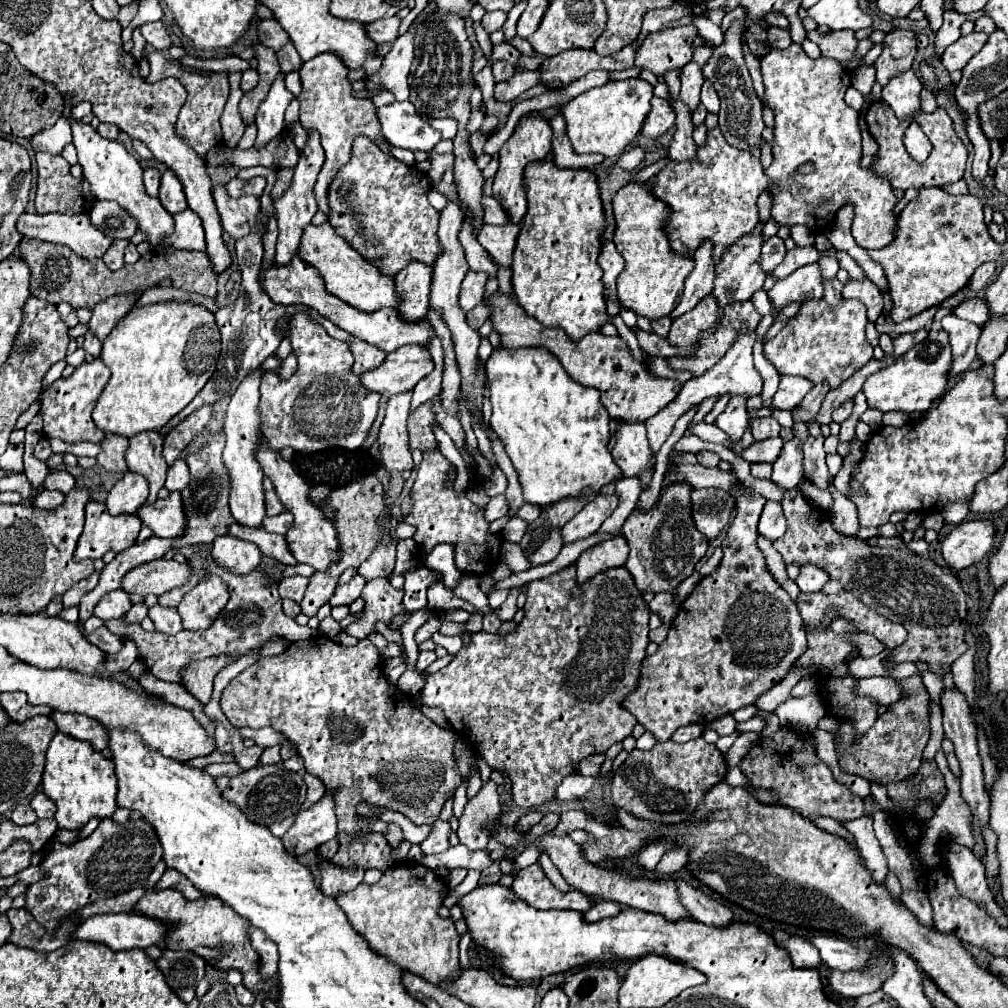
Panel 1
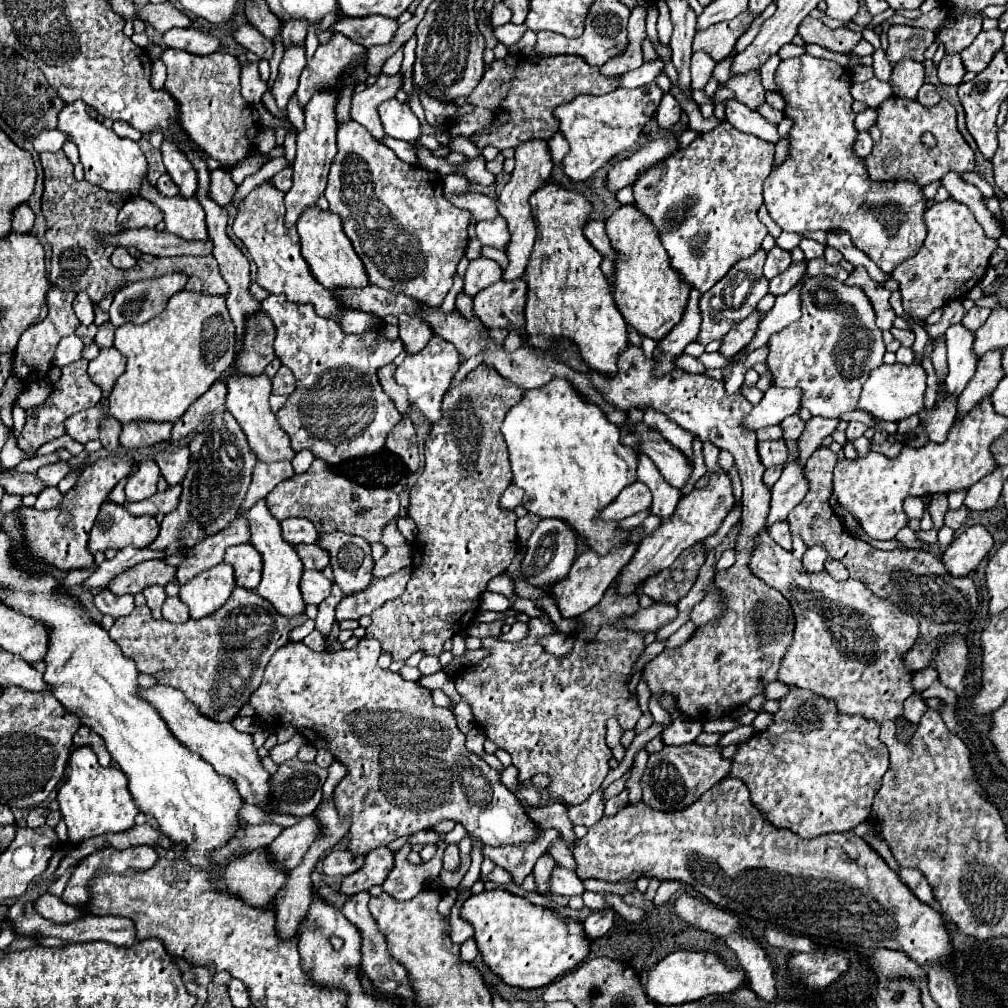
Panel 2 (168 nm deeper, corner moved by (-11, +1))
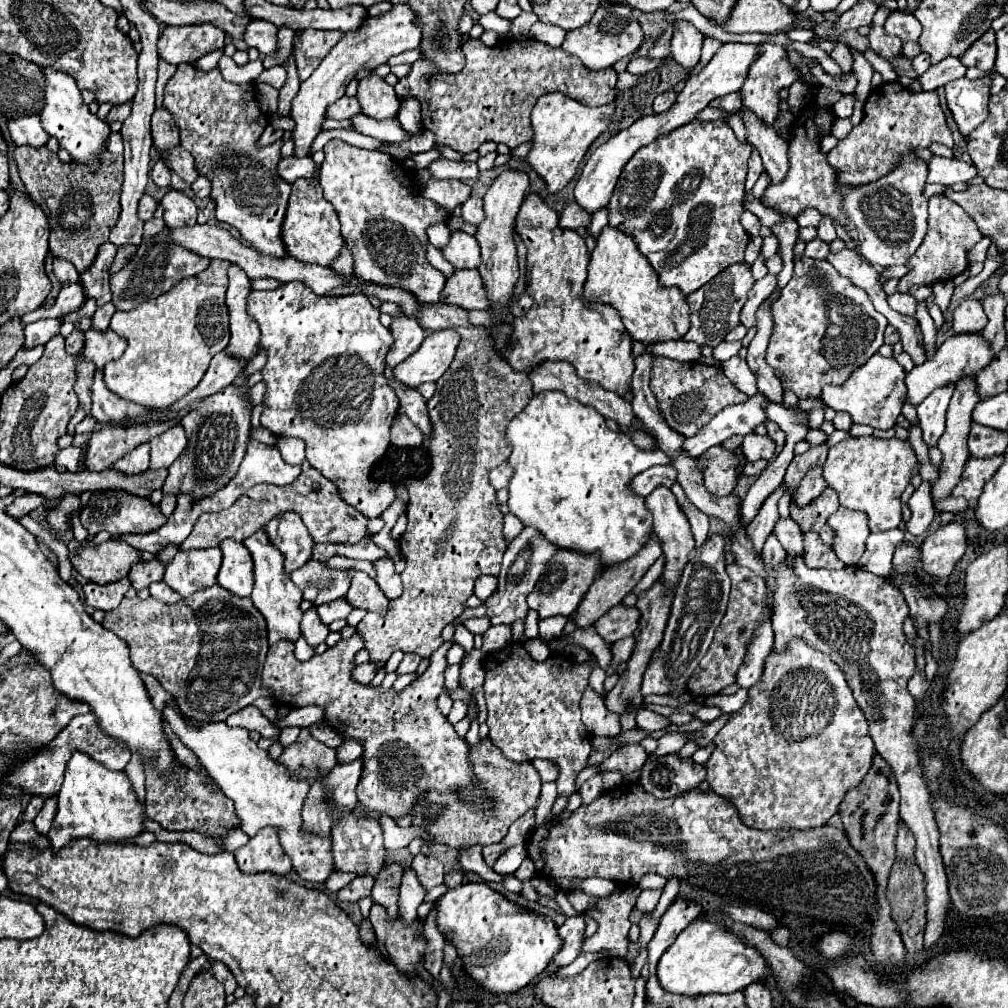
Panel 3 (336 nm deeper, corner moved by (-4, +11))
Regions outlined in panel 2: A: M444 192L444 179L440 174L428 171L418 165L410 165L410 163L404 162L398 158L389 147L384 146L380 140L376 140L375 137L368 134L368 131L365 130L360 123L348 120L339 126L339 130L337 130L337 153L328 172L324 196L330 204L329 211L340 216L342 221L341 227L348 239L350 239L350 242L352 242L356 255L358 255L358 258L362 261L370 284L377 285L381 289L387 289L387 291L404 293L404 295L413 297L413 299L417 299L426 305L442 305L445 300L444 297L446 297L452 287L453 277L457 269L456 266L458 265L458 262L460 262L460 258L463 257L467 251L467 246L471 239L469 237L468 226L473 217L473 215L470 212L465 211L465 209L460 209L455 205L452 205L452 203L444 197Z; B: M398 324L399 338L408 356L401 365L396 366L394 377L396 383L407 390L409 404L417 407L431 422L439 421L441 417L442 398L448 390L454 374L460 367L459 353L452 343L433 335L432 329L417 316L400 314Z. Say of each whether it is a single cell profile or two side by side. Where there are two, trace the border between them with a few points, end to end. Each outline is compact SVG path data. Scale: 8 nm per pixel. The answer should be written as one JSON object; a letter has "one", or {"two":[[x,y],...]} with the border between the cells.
{"A":"one","B":{"two":[[433,335],[418,353],[408,355]]}}

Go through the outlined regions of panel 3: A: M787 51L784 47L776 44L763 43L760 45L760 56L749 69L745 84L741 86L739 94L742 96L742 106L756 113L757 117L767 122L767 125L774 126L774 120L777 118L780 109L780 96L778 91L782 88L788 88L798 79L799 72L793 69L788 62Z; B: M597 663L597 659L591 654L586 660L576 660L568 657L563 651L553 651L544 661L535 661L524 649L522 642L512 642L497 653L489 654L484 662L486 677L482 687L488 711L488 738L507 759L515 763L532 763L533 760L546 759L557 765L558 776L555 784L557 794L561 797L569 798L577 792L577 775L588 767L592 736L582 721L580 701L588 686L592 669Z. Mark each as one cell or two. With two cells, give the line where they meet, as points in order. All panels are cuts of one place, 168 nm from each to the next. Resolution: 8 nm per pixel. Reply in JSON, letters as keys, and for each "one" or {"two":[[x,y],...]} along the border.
{"A":"one","B":"one"}

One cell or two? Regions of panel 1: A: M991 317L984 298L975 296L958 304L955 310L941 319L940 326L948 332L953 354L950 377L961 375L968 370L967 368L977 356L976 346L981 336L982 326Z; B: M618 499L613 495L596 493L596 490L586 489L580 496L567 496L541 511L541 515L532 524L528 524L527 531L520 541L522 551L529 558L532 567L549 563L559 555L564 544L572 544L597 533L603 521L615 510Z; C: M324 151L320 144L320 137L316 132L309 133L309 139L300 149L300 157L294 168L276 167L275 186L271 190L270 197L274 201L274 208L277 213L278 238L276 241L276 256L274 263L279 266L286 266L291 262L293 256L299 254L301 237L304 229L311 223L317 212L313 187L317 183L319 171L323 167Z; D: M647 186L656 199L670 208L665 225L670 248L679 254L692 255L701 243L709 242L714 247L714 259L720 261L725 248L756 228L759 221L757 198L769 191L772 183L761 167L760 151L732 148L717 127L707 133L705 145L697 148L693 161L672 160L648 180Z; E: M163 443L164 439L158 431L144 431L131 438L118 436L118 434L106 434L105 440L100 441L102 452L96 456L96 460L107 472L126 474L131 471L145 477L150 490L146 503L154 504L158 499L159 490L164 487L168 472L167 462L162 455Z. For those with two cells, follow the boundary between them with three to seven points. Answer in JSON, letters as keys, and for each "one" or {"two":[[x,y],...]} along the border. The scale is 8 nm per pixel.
{"A":{"two":[[952,311],[969,322],[978,323],[981,326]]},"B":{"two":[[598,493],[560,528],[560,538],[564,543]]},"C":{"two":[[294,168],[289,187],[274,201]]},"D":"one","E":{"two":[[128,438],[124,460],[129,470]]}}

